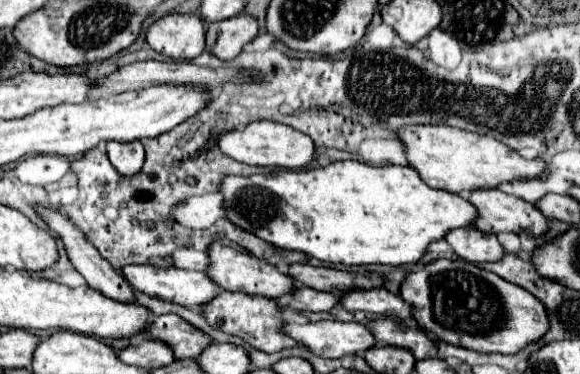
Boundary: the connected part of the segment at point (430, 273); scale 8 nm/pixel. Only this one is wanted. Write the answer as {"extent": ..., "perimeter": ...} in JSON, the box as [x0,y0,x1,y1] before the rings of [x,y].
{"extent":[401,259,549,355],"perimeter":[[[437,259],[425,269],[409,273],[401,283],[401,297],[413,303],[417,325],[425,327],[435,339],[477,353],[515,355],[549,331],[547,309],[537,297],[461,259]]]}

